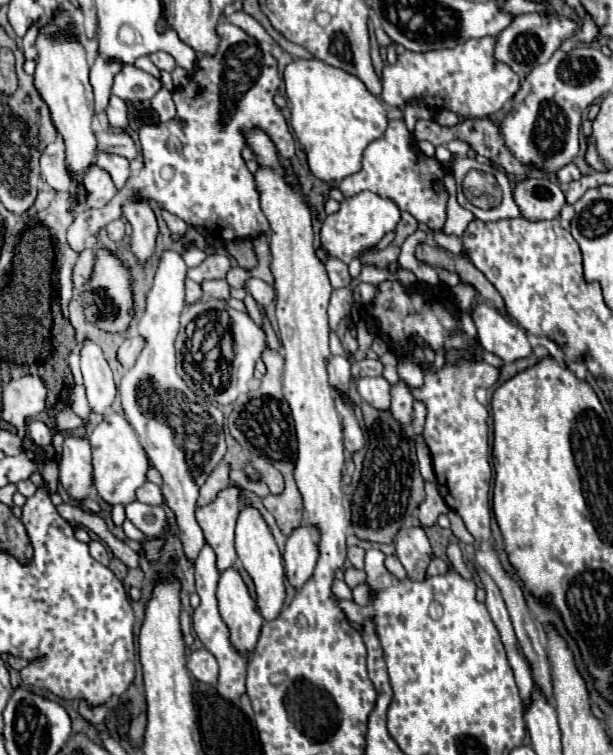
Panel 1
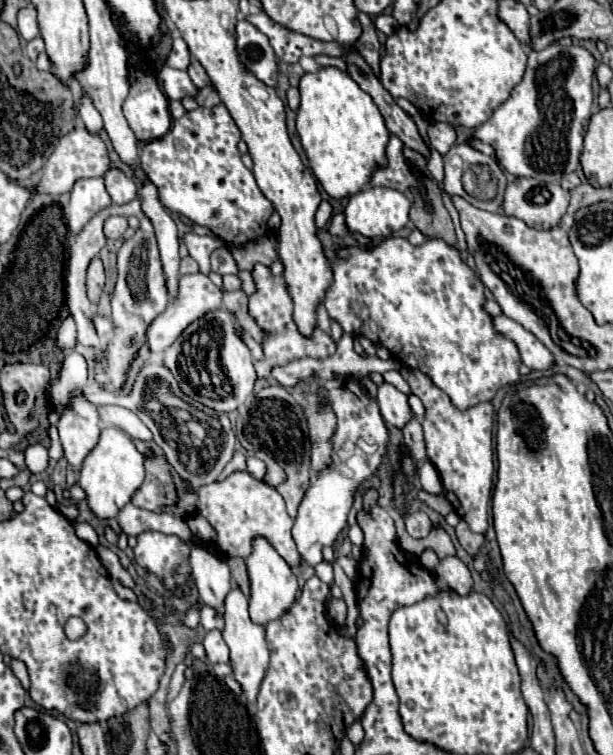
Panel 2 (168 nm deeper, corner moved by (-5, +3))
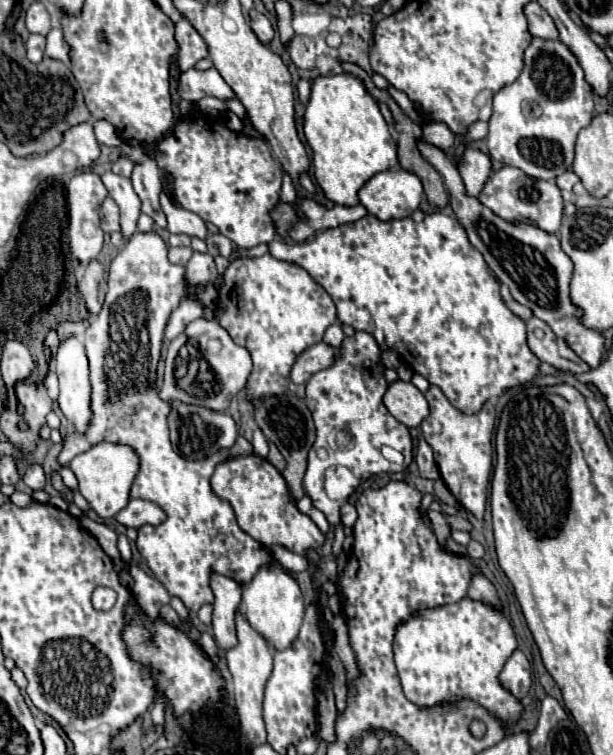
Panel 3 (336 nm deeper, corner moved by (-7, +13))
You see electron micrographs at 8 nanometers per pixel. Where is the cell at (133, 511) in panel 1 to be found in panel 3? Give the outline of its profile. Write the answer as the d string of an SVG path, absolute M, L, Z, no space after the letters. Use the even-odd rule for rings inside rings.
M131 500L115 518L127 528L141 528L145 524L161 524L165 520L165 512L153 502Z

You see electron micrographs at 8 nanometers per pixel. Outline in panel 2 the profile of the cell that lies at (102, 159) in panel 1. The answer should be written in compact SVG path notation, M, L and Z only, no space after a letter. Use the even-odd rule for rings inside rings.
M109 168L105 172L105 186L115 204L125 204L127 200L133 200L137 196L137 184L125 176L119 168Z

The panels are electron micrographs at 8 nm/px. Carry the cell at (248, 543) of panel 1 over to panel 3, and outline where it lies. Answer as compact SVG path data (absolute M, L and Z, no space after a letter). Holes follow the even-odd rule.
M271 564L267 568L261 568L255 578L245 586L243 590L243 602L247 608L247 622L255 632L259 632L267 644L275 650L285 650L293 644L293 640L299 634L305 604L299 590L299 584L287 574L287 570L281 564Z

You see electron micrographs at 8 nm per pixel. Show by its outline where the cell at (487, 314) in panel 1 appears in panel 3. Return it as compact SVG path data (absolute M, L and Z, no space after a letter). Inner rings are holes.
M533 316L531 320L527 320L527 340L531 352L541 362L547 362L557 370L567 370L573 374L589 370L589 366L585 366L585 362L569 348L569 344L559 338L541 318Z

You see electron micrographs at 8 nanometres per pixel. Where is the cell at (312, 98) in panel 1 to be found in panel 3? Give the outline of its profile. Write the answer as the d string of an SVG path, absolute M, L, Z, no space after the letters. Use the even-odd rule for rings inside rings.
M333 74L333 76L319 76L311 86L311 100L305 112L305 138L313 152L313 174L315 182L321 186L327 200L339 206L357 206L359 196L357 192L363 184L377 172L389 170L397 164L397 142L393 140L391 128L379 112L377 102L369 96L363 82L349 74Z

